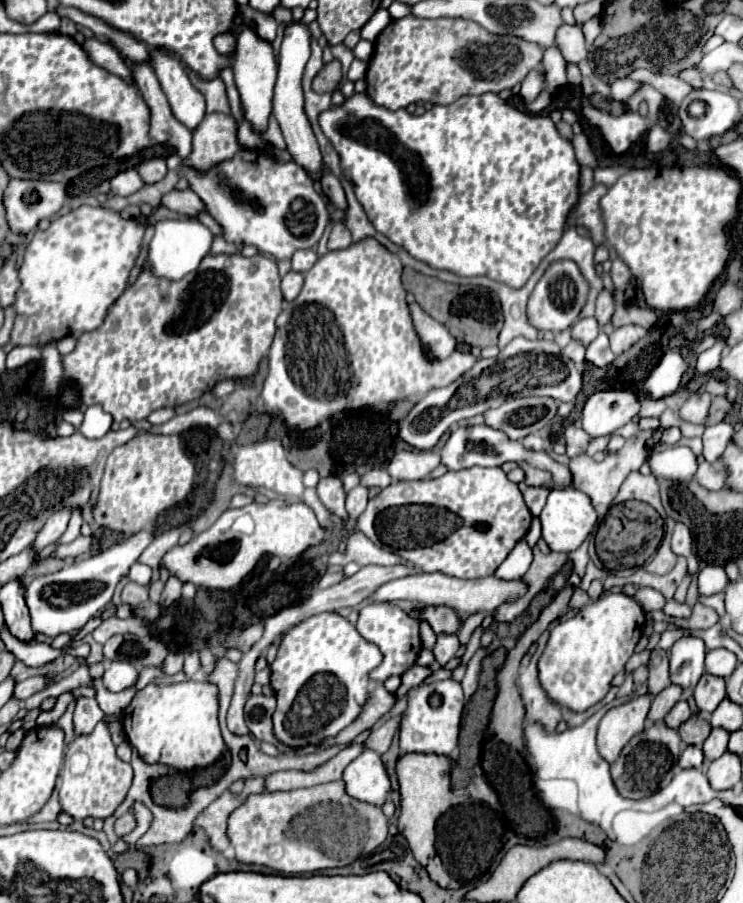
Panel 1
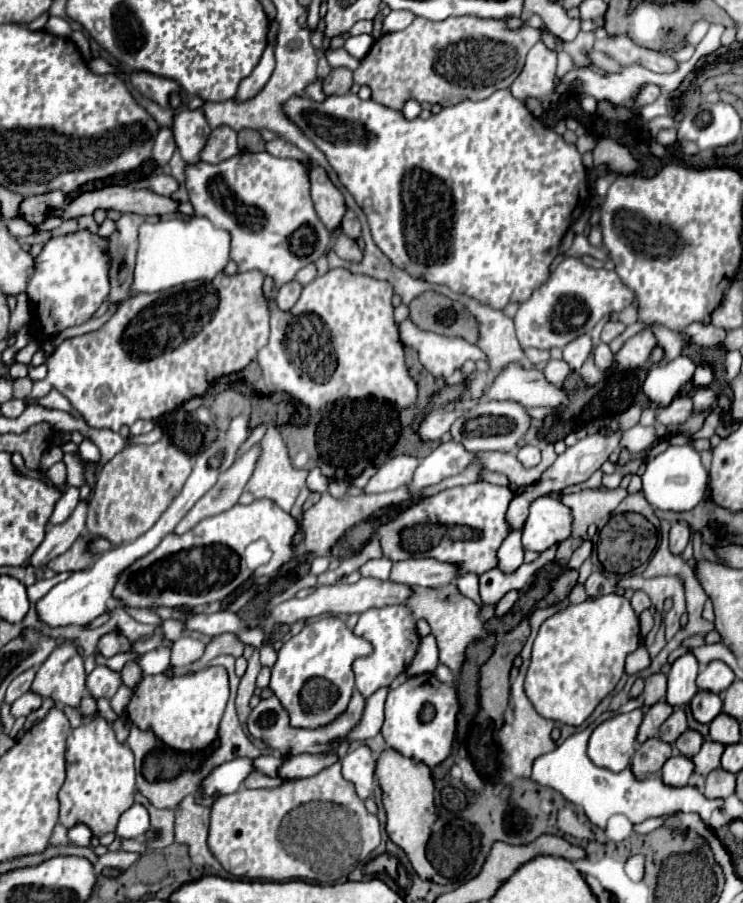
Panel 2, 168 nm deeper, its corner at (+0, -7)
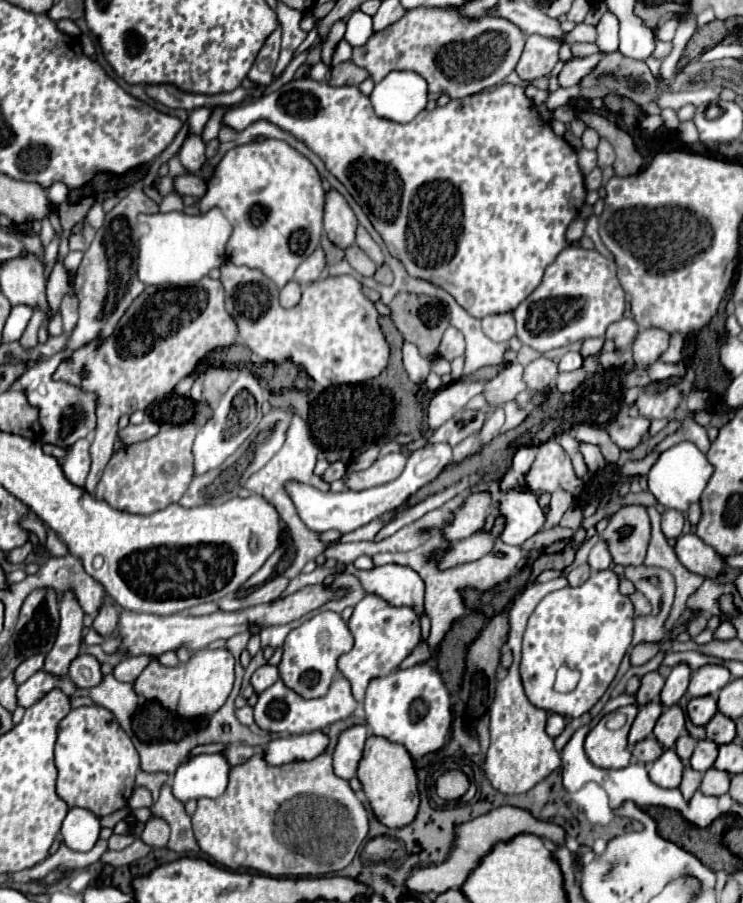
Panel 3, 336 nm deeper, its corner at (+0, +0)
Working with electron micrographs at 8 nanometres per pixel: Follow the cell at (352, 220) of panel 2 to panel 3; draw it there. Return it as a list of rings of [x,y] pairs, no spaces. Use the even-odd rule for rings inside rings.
[[[359,226],[359,230],[357,230],[357,246],[377,264],[377,266],[383,266],[385,264],[385,256],[383,256],[383,252],[381,252],[381,248],[371,240],[371,236]]]

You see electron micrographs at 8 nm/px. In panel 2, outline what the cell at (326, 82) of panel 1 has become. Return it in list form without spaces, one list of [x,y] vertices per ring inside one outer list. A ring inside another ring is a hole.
[[[333,69],[327,79],[323,79],[325,95],[345,95],[353,85],[353,73],[349,69]]]

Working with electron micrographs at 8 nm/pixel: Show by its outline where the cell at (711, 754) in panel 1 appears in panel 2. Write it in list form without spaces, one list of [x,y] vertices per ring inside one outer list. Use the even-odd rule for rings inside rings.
[[[707,739],[701,747],[701,751],[693,757],[695,771],[701,773],[701,775],[709,775],[713,769],[717,769],[721,765],[723,751],[725,751],[725,747],[721,743],[715,743],[715,741]]]

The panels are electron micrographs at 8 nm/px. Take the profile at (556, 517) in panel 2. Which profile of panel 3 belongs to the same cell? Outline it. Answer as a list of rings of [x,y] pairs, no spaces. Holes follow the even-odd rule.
[[[501,490],[497,496],[497,510],[497,516],[505,520],[503,532],[499,534],[499,540],[503,540],[505,544],[519,546],[535,532],[539,532],[545,524],[545,516],[541,506],[537,504],[537,496],[529,490]]]

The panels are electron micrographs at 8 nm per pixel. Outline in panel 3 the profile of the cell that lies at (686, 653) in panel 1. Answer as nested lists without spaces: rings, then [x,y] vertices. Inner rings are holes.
[[[677,664],[671,674],[665,680],[663,692],[661,692],[661,704],[665,708],[677,704],[681,700],[681,696],[687,692],[689,686],[689,678],[691,678],[691,670],[687,664]]]

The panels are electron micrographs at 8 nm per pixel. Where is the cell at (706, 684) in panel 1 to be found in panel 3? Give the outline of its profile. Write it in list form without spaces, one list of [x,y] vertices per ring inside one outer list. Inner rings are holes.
[[[713,696],[691,698],[687,704],[687,714],[695,726],[705,726],[717,714],[717,702]]]

